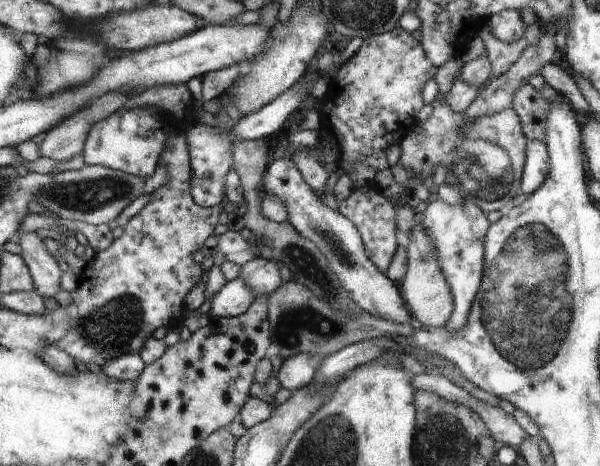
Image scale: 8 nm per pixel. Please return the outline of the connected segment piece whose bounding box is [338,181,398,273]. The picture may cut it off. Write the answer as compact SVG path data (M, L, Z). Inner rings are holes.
M369 182L364 187L351 190L350 196L339 201L339 213L343 214L358 229L363 240L368 258L376 265L381 273L385 273L390 266L394 253L398 248L396 241L396 211L389 200L382 195L382 189L377 182Z

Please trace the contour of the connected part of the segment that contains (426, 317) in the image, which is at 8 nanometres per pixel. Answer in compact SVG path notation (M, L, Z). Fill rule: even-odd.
M415 213L414 219L415 226L411 228L408 245L405 246L408 266L406 276L401 280L401 297L410 310L411 316L414 316L424 328L444 328L451 314L454 313L455 299L452 296L451 286L442 272L433 240L420 222L422 214Z

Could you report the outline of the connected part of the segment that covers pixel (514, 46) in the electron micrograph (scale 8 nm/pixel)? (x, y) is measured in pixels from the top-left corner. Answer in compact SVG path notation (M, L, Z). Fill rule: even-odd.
M488 28L481 31L478 36L483 40L487 57L491 62L490 79L504 74L519 59L525 47L529 45L524 36L519 41L510 44L500 42L489 33Z

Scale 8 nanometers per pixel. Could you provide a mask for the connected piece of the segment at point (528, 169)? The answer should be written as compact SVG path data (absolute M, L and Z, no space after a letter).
M527 141L527 158L523 166L520 190L529 197L545 180L549 173L547 146L540 141Z

